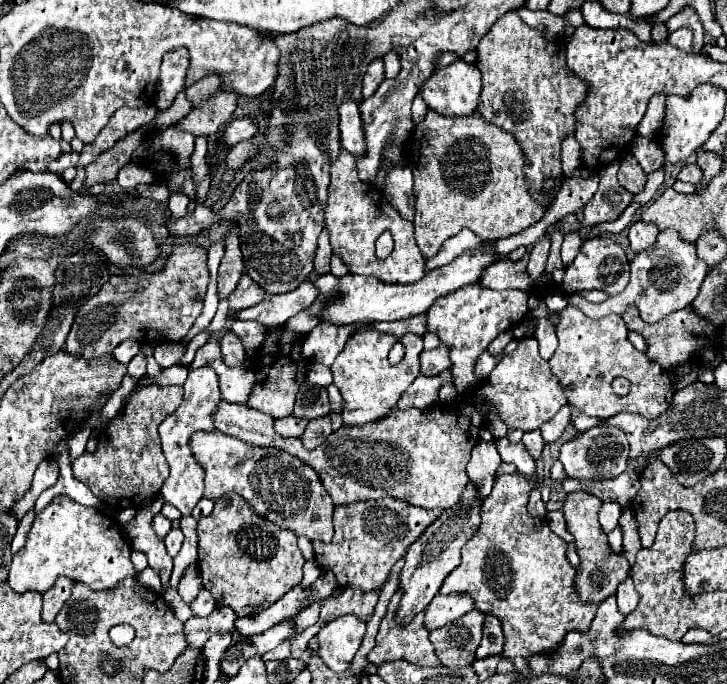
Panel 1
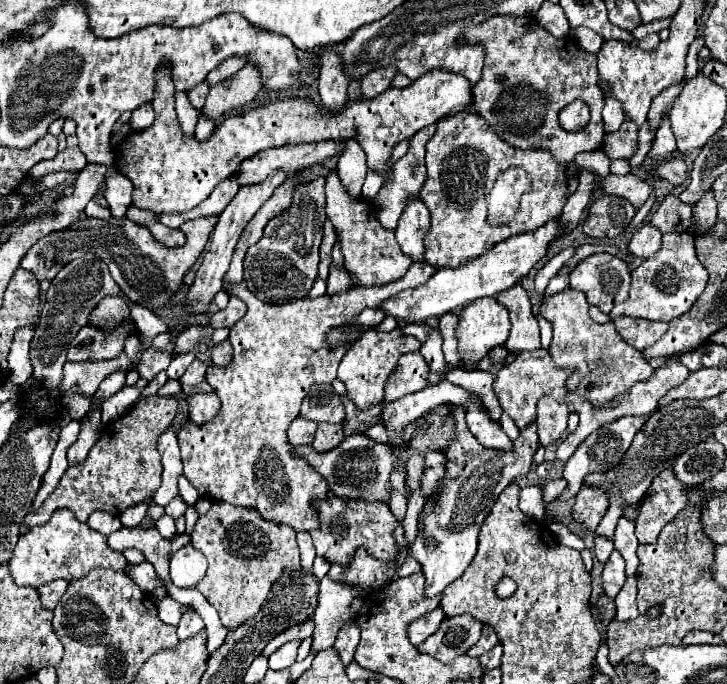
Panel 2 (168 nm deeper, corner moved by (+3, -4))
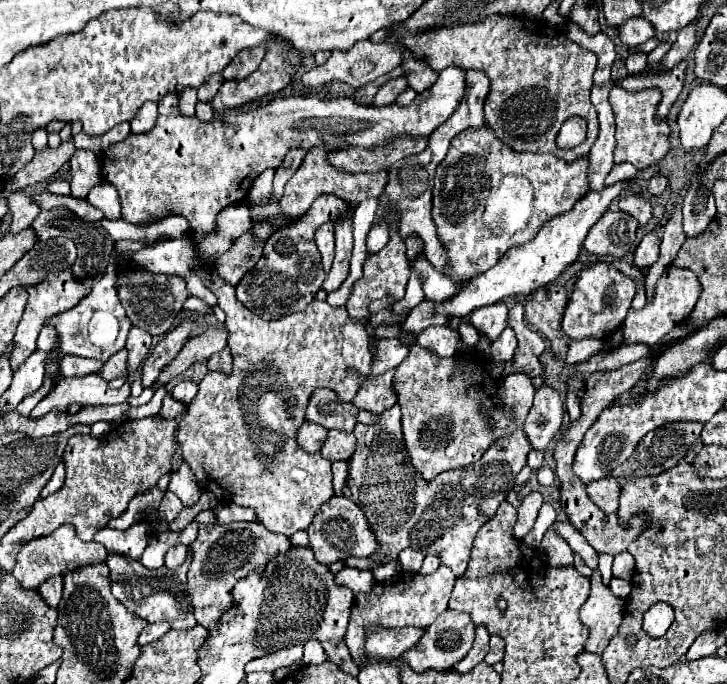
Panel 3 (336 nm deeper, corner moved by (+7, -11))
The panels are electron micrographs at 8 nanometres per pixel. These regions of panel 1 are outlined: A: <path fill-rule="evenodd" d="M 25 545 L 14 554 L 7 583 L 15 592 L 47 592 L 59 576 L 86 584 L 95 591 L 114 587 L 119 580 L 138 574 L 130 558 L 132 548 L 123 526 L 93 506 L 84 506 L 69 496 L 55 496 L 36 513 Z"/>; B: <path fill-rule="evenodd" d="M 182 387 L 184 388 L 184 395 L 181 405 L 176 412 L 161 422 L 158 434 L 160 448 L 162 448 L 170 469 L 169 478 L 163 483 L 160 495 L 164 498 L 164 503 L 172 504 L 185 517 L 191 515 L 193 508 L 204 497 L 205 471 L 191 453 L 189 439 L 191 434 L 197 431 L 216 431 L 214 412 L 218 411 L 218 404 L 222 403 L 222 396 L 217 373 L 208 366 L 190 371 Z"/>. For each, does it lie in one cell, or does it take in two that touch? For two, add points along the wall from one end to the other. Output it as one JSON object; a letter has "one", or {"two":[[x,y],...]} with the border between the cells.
{"A":"one","B":"one"}

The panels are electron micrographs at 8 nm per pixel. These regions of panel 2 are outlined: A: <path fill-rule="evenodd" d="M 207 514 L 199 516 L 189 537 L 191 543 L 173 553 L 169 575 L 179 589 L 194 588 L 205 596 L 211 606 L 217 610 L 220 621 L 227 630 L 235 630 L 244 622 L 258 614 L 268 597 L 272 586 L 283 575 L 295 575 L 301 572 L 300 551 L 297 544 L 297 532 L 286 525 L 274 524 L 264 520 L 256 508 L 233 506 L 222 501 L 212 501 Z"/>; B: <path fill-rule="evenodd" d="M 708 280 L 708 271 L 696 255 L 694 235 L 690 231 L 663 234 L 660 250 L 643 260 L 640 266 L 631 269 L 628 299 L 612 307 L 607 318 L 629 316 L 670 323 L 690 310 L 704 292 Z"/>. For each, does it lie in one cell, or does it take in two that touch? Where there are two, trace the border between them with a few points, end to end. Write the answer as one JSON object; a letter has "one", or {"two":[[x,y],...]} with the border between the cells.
{"A":{"two":[[191,542],[191,545],[203,555],[207,562],[206,571],[195,588]]},"B":"one"}

